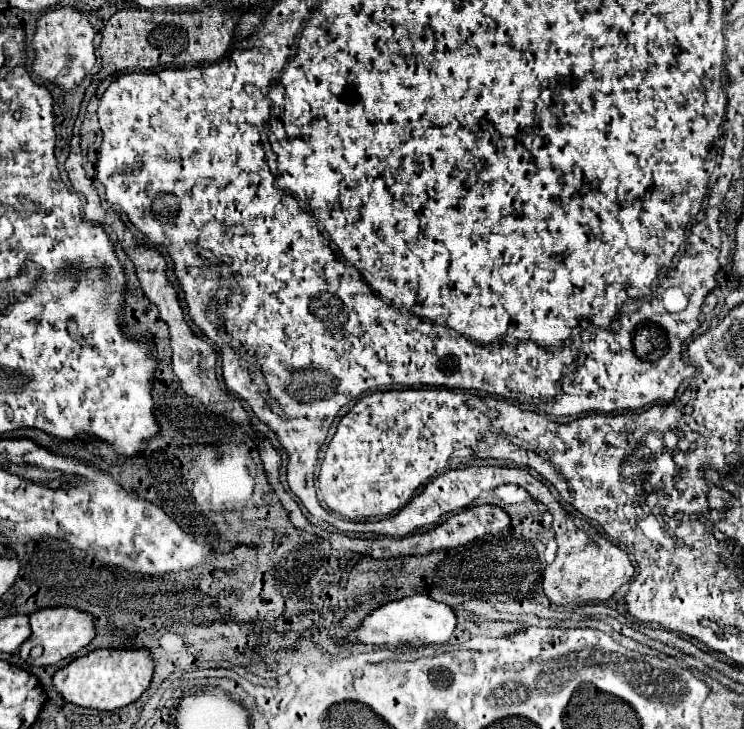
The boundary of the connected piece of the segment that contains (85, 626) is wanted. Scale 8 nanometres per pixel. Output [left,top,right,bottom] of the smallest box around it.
[20,607,96,665]

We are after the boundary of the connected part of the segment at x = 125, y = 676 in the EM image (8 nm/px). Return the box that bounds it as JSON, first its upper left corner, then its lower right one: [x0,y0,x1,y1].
[52,647,154,711]

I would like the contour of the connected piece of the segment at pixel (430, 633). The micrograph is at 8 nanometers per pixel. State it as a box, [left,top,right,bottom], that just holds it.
[348,595,458,645]

